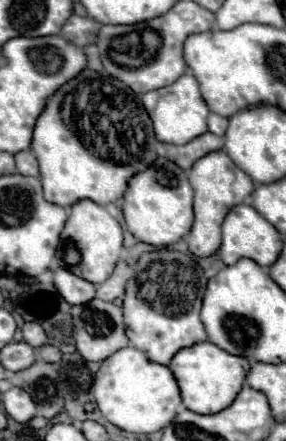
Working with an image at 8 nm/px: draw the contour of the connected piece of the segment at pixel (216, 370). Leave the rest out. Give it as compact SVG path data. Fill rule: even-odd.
M206 340L206 342L194 344L190 348L182 348L172 358L168 368L172 370L172 374L180 386L182 402L188 410L192 410L196 414L216 414L234 402L234 398L238 396L238 392L244 384L244 378L250 370L250 364L244 356L234 356Z

